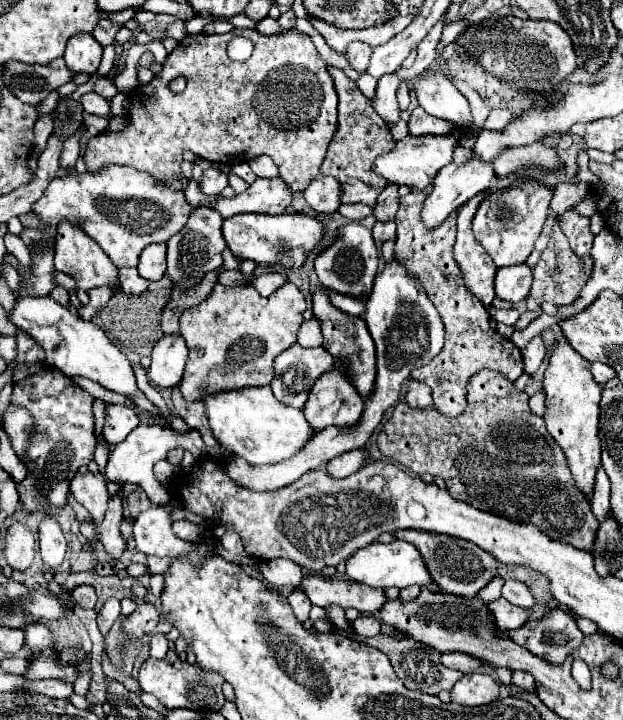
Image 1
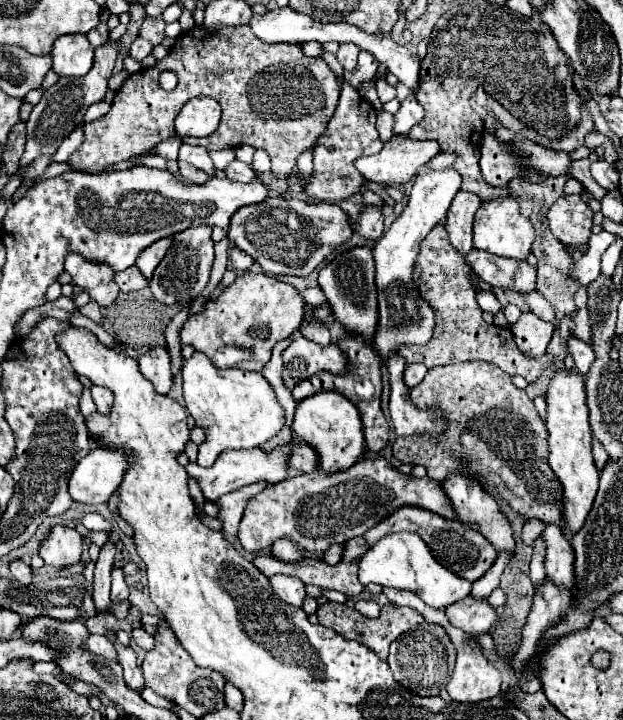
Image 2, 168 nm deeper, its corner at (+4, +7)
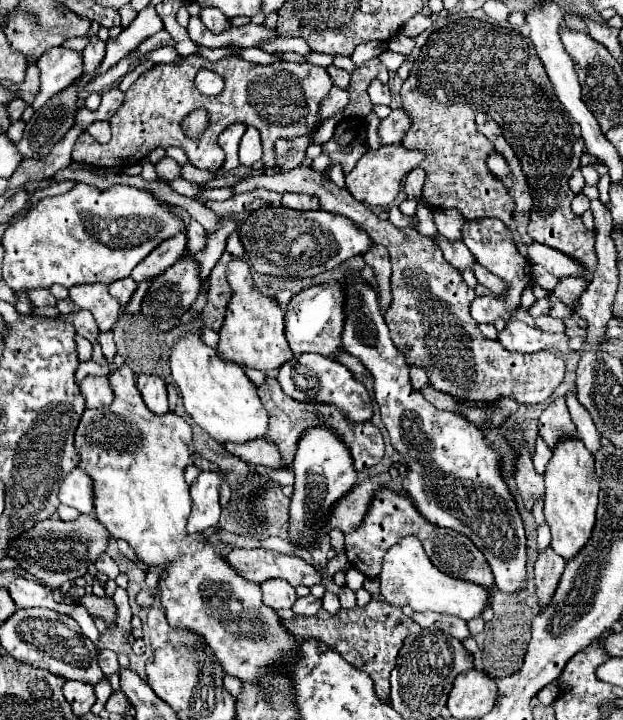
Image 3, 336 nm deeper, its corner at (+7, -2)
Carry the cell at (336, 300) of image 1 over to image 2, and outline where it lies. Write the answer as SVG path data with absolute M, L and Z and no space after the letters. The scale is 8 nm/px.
M316 286L316 288L306 288L304 292L302 292L302 296L304 296L304 302L306 302L306 306L316 306L316 304L320 304L320 302L326 302L326 296L324 296L324 292Z

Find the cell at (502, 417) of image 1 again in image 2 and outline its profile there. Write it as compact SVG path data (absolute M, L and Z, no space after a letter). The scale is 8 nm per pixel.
M458 362L452 366L438 366L428 370L426 378L410 392L412 402L420 408L436 408L444 412L448 428L440 436L406 436L392 444L394 458L402 464L422 464L428 476L442 482L450 472L462 472L480 480L494 492L496 498L506 500L516 512L526 518L540 518L548 524L562 524L562 484L548 466L548 430L540 420L532 400L524 390L512 384L512 378L490 362Z

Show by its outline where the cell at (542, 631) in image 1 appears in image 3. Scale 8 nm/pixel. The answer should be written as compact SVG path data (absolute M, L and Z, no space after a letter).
M551 547L539 555L535 563L535 589L541 609L545 609L547 603L551 603L563 571L565 571L565 559L559 557Z

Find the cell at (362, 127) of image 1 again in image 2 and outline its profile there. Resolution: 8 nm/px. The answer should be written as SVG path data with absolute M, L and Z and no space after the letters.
M342 82L338 108L332 120L328 122L326 132L318 138L318 144L314 148L314 176L310 178L310 184L306 184L304 188L304 194L310 202L340 202L360 190L360 186L366 180L354 168L354 160L364 154L374 154L378 152L378 148L384 146L378 138L374 122L376 110L372 108L372 104L366 98L362 98L356 88Z

